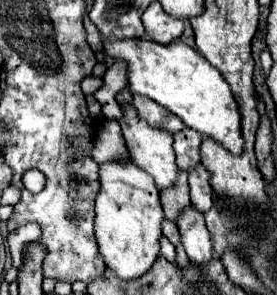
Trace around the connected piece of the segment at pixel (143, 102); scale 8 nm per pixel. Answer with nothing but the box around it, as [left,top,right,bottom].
[133,96,185,132]

